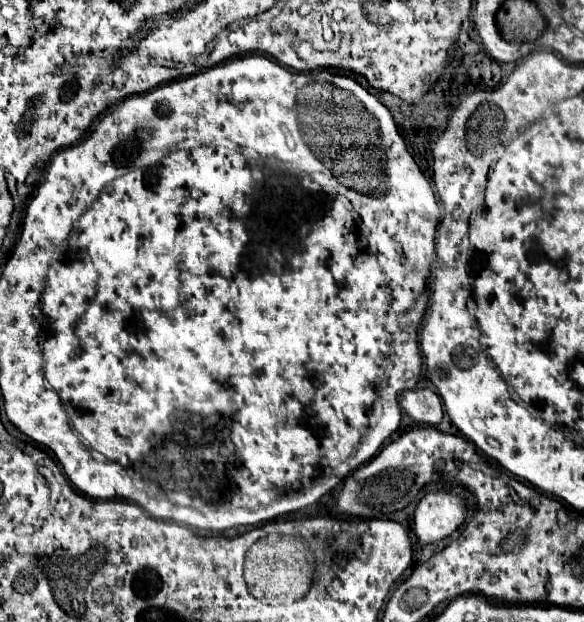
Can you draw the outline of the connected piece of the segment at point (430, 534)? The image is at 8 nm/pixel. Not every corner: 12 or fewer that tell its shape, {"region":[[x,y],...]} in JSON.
{"region":[[426,494],[414,510],[418,544],[448,538],[464,523],[458,494]]}

